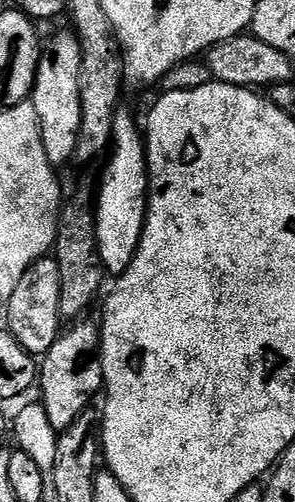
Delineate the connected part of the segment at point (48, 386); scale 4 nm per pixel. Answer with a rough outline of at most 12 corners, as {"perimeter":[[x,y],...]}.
{"perimeter":[[74,320],[39,361],[57,434],[102,392],[101,327]]}

